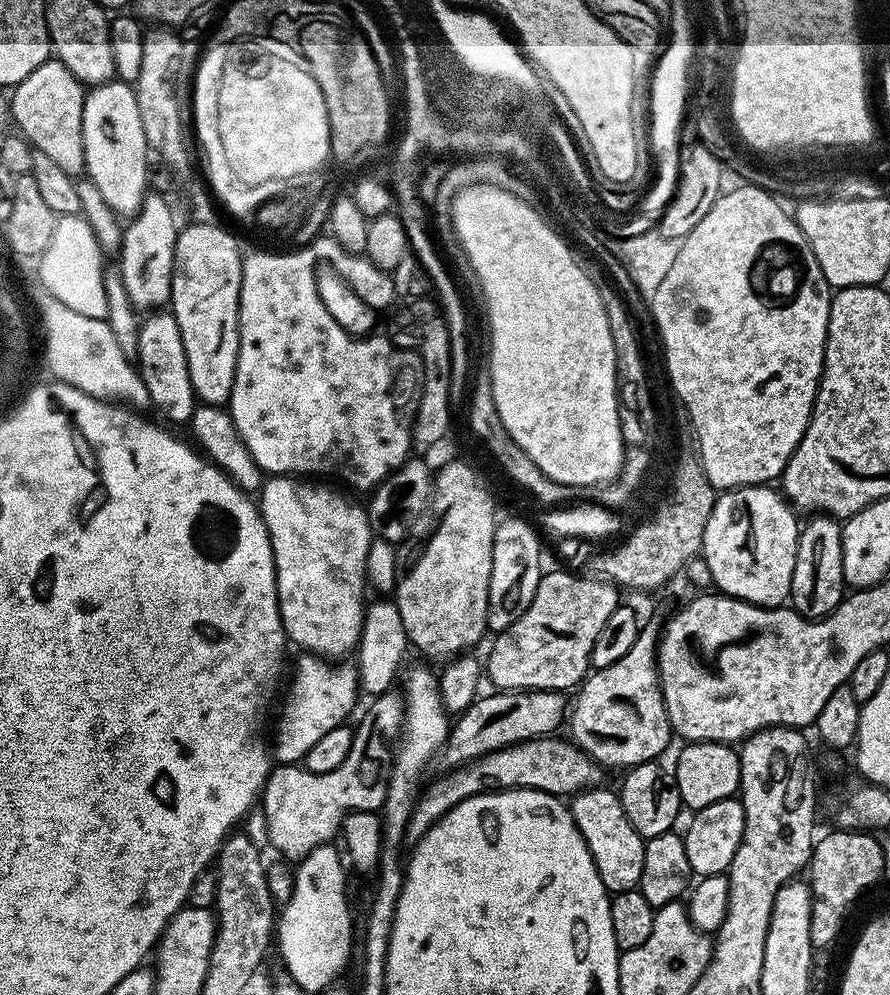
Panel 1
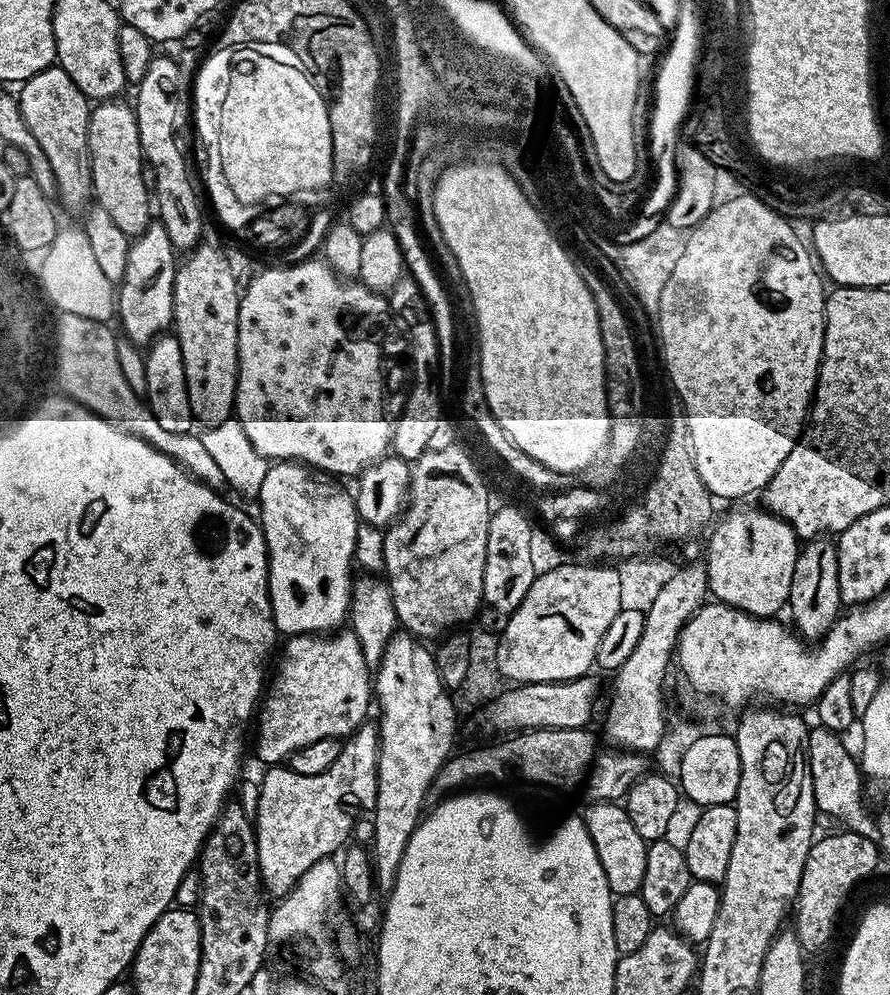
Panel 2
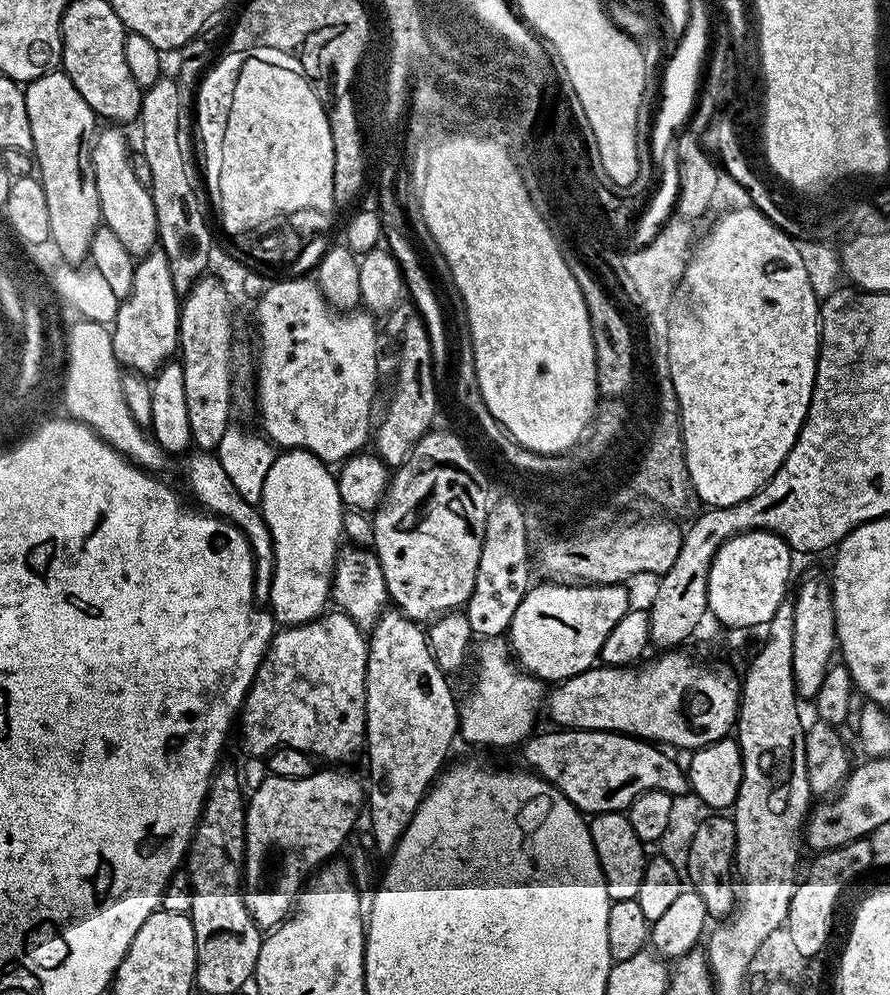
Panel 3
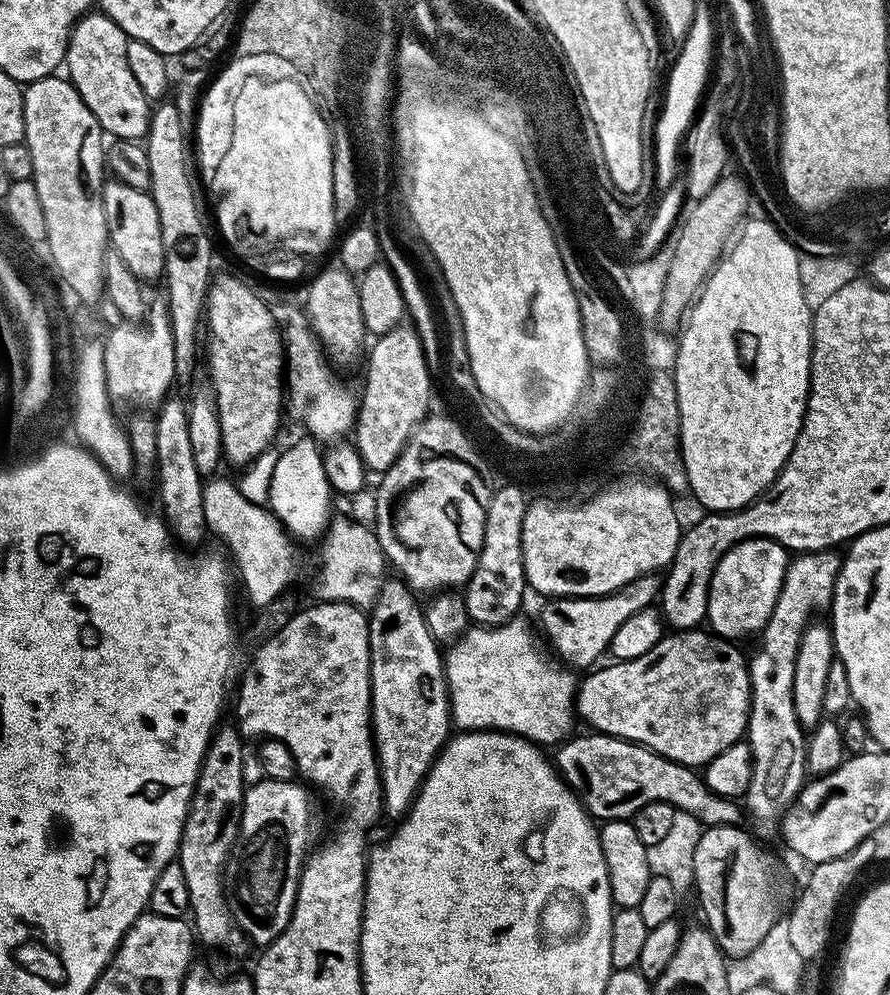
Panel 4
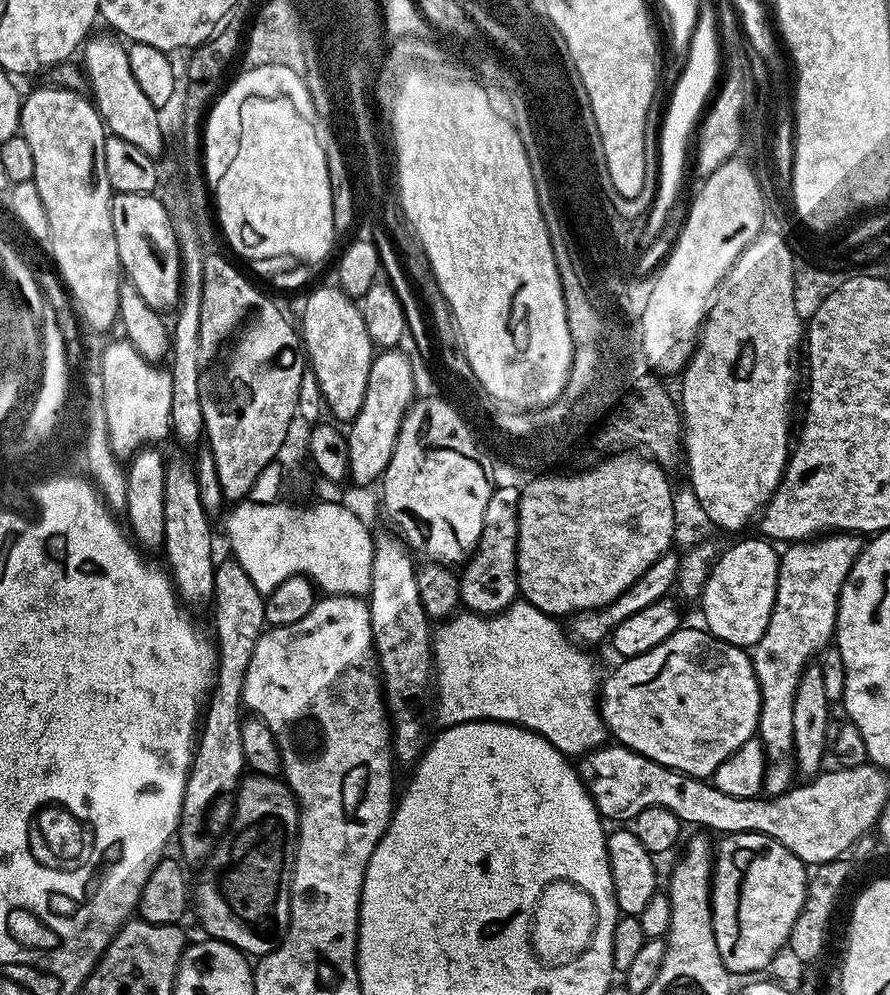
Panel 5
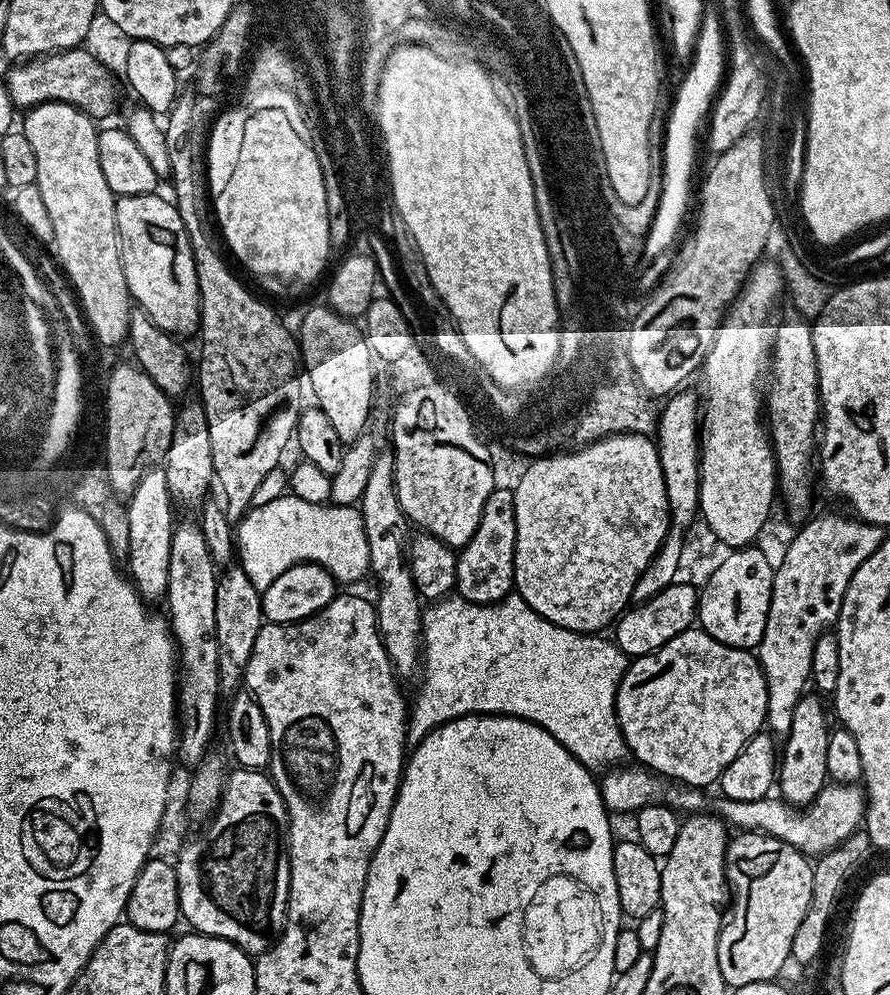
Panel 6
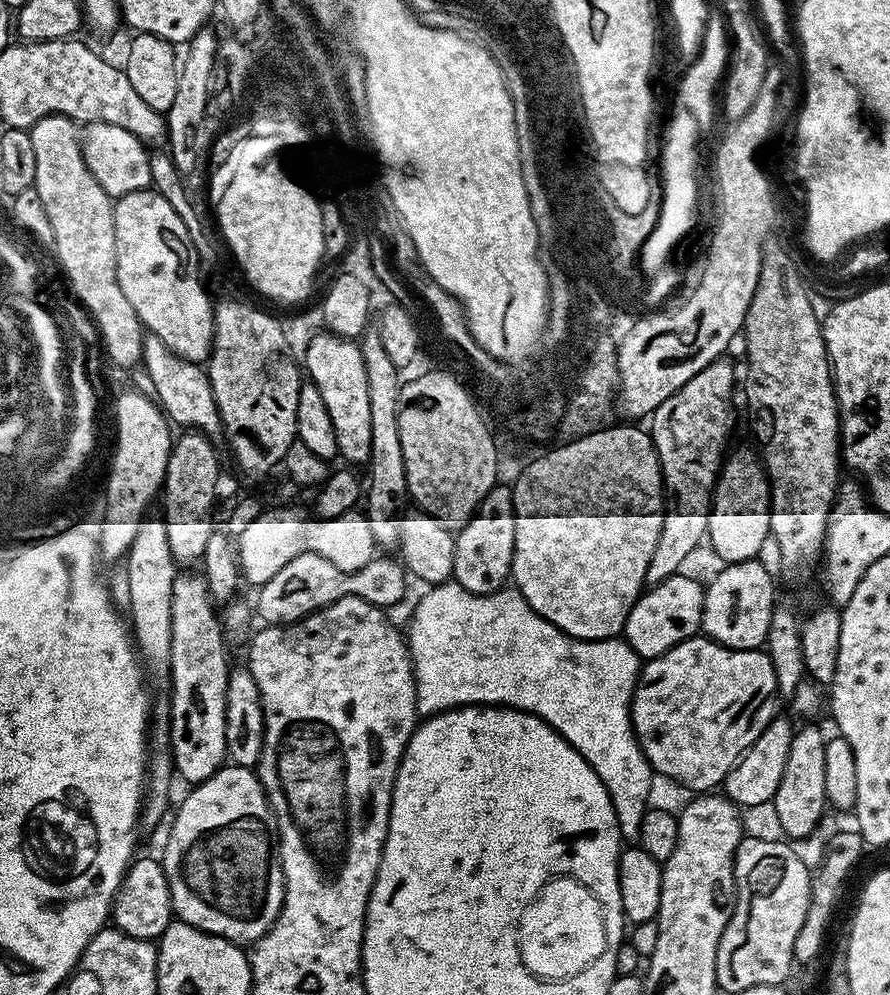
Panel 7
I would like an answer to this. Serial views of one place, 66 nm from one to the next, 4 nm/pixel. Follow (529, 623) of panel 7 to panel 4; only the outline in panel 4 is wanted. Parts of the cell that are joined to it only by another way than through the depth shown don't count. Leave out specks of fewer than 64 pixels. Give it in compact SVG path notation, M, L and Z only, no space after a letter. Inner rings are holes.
M513 618L495 626L469 627L447 645L448 706L457 729L511 732L537 746L556 746L573 735L577 673L548 657L536 645L533 632L520 618Z

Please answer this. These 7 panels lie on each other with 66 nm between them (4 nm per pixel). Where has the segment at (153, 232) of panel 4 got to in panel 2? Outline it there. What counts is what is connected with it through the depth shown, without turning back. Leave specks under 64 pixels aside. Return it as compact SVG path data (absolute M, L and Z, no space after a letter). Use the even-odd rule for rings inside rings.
M100 102L88 118L88 153L92 159L92 190L98 204L129 238L141 236L150 223L150 188L144 185L146 164L142 159L136 113L121 102Z

